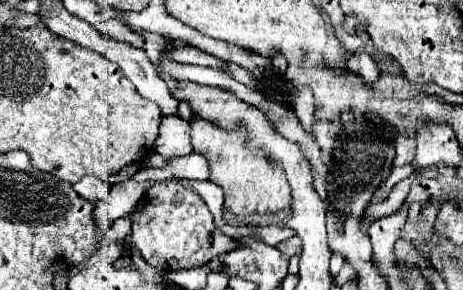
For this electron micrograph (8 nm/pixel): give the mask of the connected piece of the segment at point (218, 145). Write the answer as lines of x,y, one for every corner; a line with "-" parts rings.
202,118
192,120
190,136
194,150
208,160
210,168
208,182
224,190
224,208
222,208
224,212
230,212
236,218
248,218
252,214
278,218
280,214
284,214
284,220
278,220
278,224
288,226
288,220
292,218
292,208
290,208
292,196
290,196
290,186
284,174
280,174
278,166
268,164
264,154
252,154
252,150
246,150
242,146
240,136
226,134

